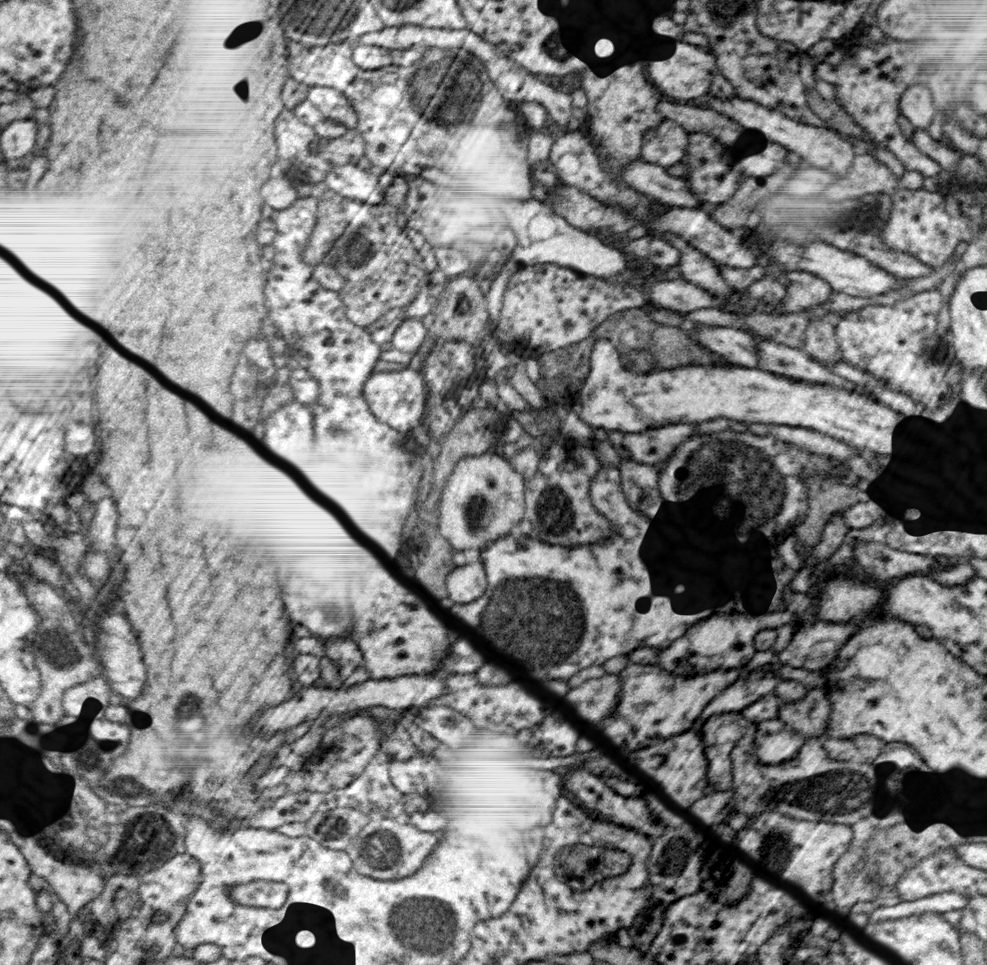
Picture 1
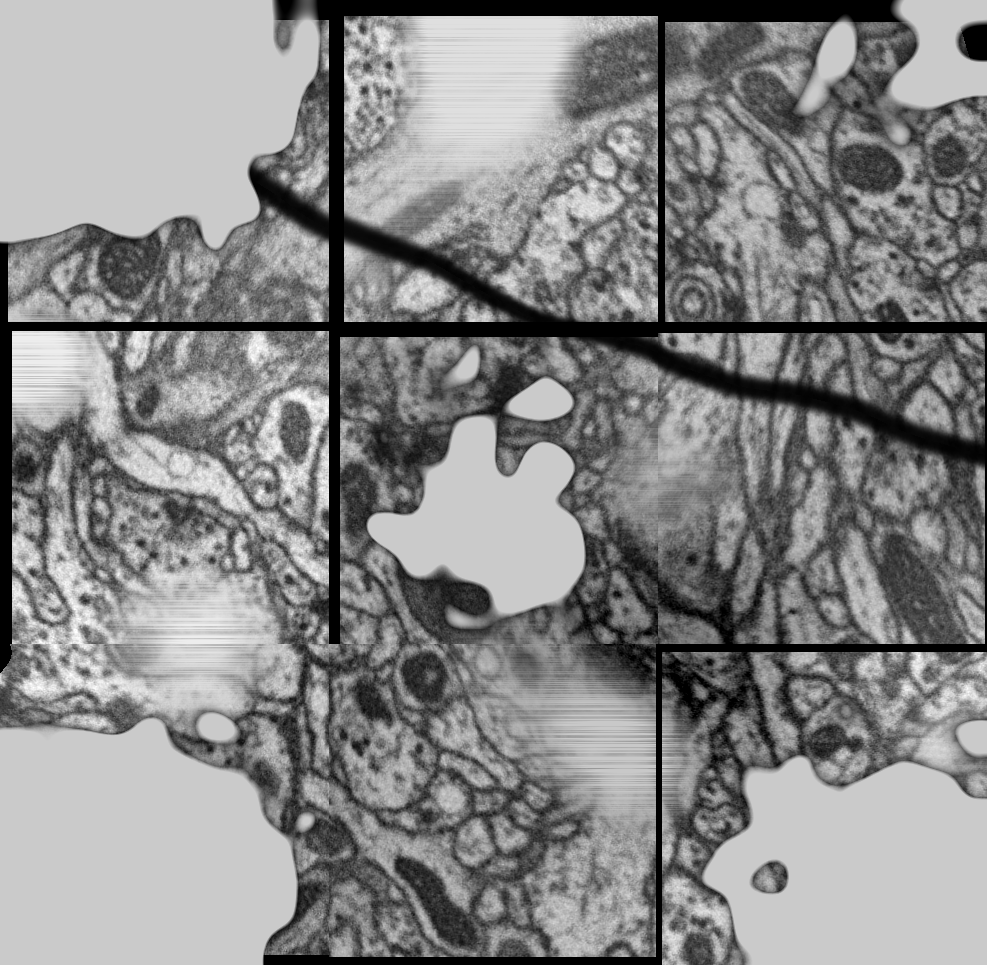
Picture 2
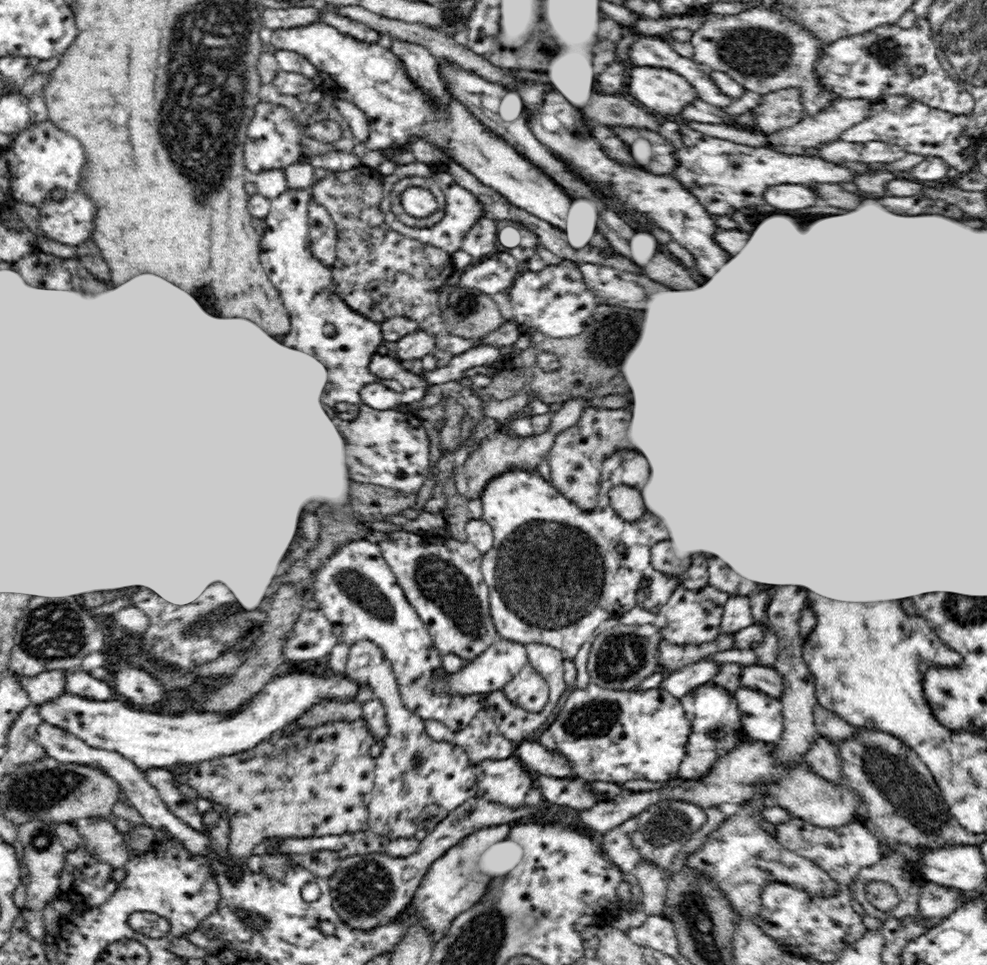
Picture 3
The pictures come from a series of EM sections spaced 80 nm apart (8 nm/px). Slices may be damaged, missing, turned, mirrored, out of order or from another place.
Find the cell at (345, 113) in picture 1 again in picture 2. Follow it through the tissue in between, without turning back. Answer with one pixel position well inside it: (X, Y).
(709, 152)

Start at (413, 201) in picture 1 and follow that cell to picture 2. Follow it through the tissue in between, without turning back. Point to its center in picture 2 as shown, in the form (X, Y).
(704, 337)

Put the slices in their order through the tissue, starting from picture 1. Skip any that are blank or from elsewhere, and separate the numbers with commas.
1, 2, 3

